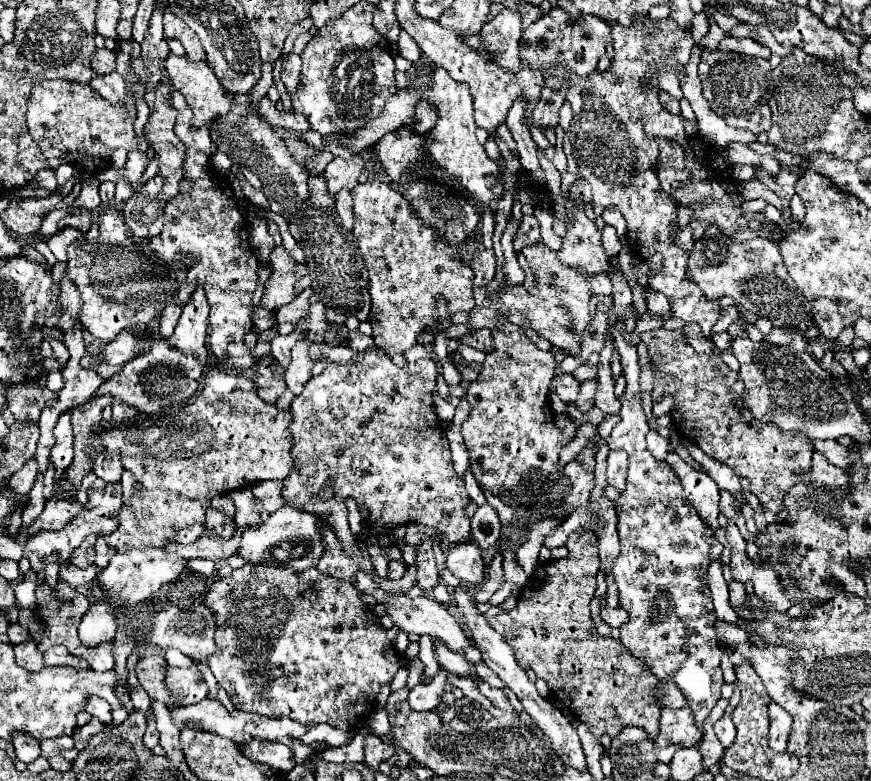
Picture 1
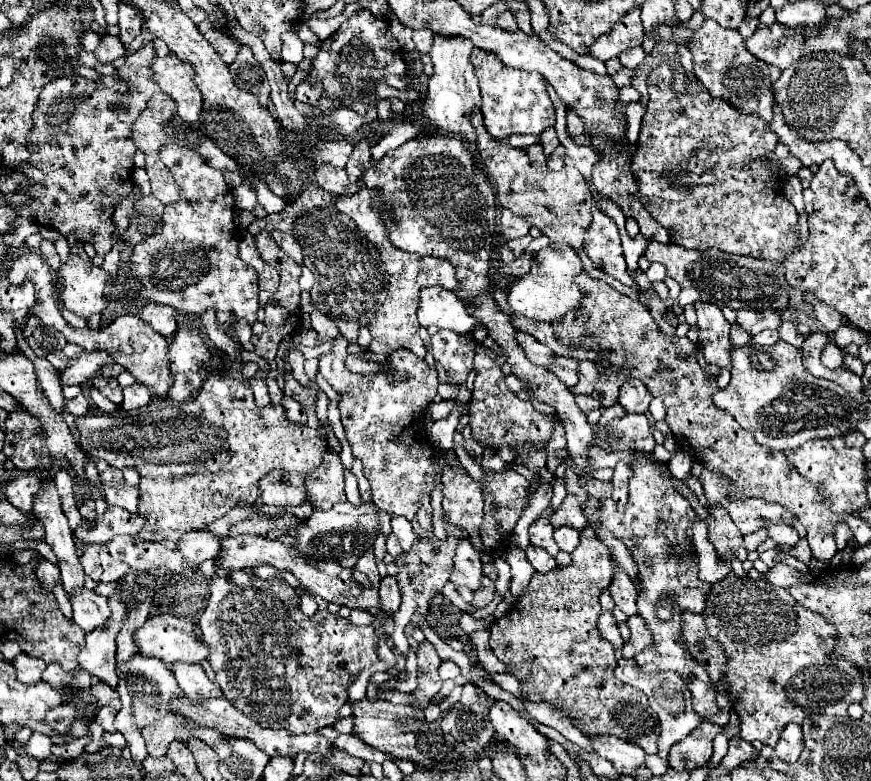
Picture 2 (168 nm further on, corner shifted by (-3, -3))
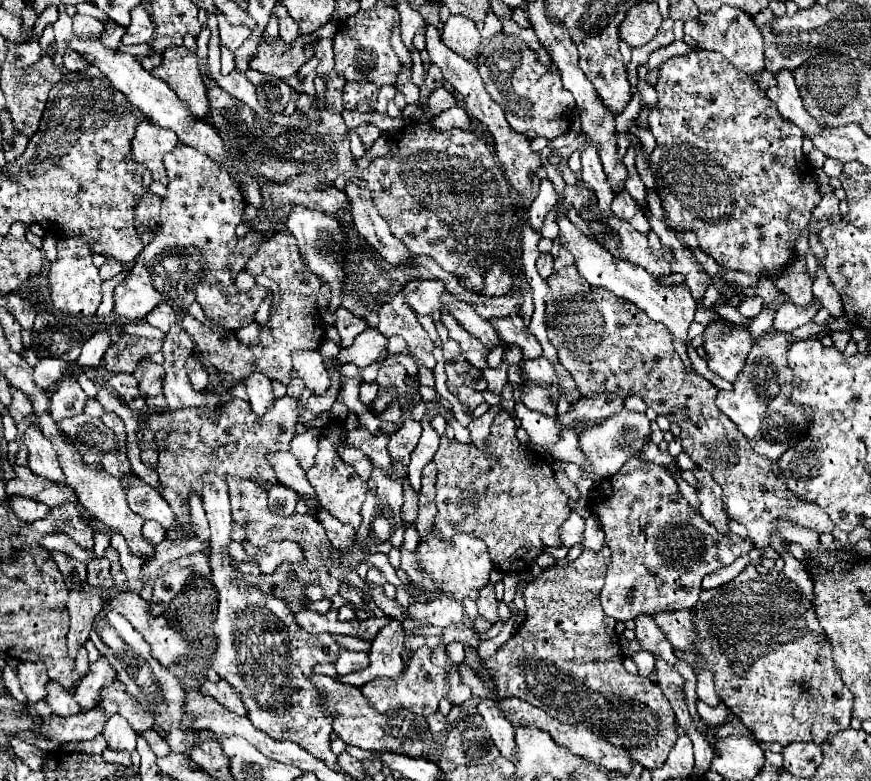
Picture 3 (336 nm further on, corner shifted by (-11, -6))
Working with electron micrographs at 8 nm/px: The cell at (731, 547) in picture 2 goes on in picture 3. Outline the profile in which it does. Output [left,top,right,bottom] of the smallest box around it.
[692,467,730,535]

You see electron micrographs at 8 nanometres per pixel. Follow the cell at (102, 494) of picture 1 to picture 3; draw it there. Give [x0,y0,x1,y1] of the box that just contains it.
[142,521,166,543]

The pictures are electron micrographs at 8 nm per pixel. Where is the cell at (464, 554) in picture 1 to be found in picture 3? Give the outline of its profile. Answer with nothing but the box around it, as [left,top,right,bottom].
[416,531,492,601]

